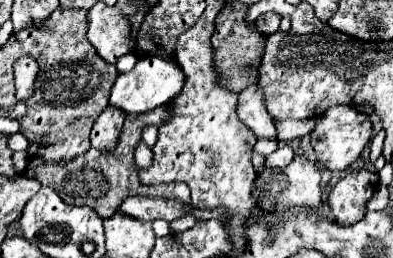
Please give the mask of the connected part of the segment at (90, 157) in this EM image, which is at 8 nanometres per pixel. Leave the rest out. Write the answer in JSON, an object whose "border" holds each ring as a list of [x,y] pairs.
{"border":[[[168,102],[166,106],[158,106],[158,110],[150,110],[148,114],[130,114],[124,122],[122,128],[122,136],[120,142],[116,146],[116,150],[112,154],[100,154],[100,150],[90,148],[86,154],[70,160],[70,162],[62,162],[56,166],[46,164],[40,158],[32,158],[26,166],[26,176],[38,180],[42,186],[50,186],[54,188],[62,200],[66,200],[68,204],[76,204],[76,206],[90,206],[92,210],[96,210],[102,218],[108,218],[110,214],[116,212],[116,206],[126,198],[126,196],[146,196],[146,198],[176,198],[178,202],[182,202],[184,206],[190,206],[190,190],[184,184],[160,184],[160,186],[144,186],[138,180],[138,168],[132,160],[134,148],[138,146],[140,138],[142,138],[142,130],[144,126],[160,126],[162,122],[170,120],[170,110],[172,110],[172,102]]]}

